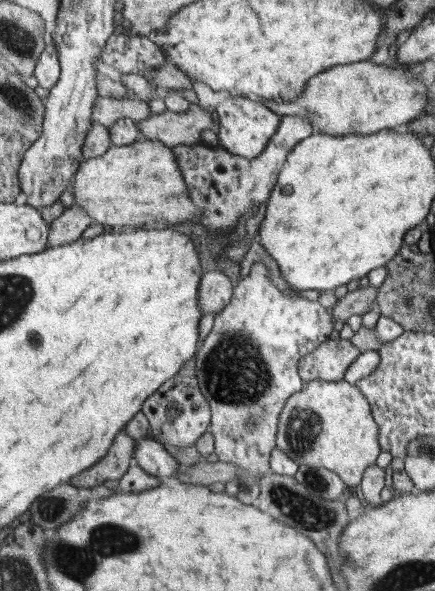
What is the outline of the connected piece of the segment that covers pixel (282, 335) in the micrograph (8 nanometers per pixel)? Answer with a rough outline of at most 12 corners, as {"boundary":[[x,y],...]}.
{"boundary":[[263,263],[195,357],[220,461],[270,472],[334,319]]}

